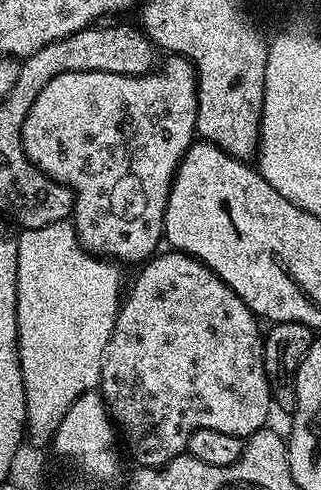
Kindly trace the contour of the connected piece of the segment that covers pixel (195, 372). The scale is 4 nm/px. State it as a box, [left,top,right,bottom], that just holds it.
[100,248,272,468]

